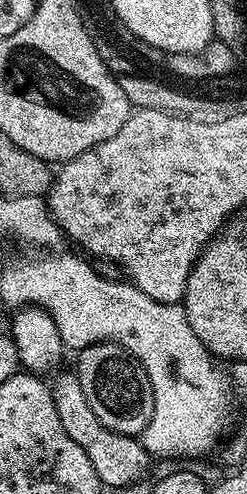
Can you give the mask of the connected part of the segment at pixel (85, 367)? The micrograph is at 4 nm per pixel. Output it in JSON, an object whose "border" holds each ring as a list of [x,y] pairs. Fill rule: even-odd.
{"border":[[[110,343],[80,349],[77,357],[77,376],[81,383],[81,391],[85,391],[85,399],[89,399],[93,415],[97,415],[97,419],[101,419],[101,423],[105,423],[105,427],[113,431],[139,437],[153,415],[153,391],[139,362],[120,345]]]}

